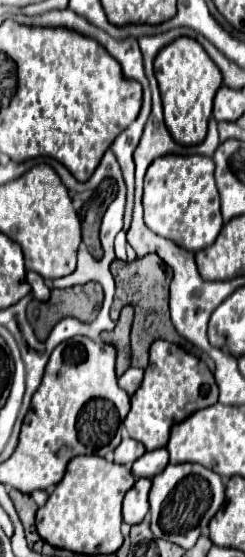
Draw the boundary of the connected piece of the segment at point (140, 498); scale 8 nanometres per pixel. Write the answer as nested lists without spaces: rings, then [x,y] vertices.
[[[138,479],[134,483],[134,487],[126,493],[124,497],[124,505],[122,505],[122,517],[124,523],[128,525],[136,525],[142,523],[150,505],[148,505],[148,493],[150,493],[152,481],[150,479]]]

